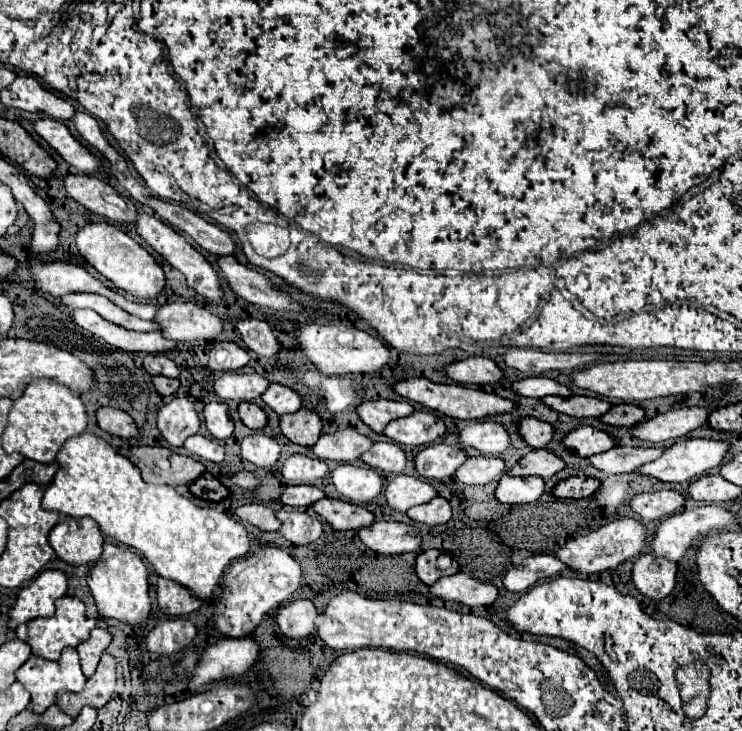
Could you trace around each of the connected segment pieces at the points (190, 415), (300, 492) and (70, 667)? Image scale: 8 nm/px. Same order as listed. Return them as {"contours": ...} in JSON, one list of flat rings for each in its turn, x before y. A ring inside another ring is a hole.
{"contours":[[[176,397,158,411,158,429,172,447,182,447,200,429,200,417,188,397]],[[292,485,286,487,280,501,284,505,292,505,292,507,308,507,320,499,324,499,326,493,320,487,314,485]],[[66,647,60,655,58,661,48,661,48,659,42,659,42,657,30,657,18,671,16,671,16,679,26,687,26,691,30,691,32,695,32,701,30,701,30,709,34,713,42,713,46,711,50,705,56,703,56,695,58,691,72,691,72,693,78,693,82,691,84,683,86,683,86,677,84,673,80,671,80,661,78,661,78,653,74,647]]]}

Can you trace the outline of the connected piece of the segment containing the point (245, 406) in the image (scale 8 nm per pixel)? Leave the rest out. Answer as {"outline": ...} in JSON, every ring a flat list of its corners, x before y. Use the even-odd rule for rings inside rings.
{"outline":[[250,401,240,403,238,413,240,413,242,423,244,423,246,427,250,427,250,429,264,429,266,423,268,423,268,415,266,415,264,409,260,409,256,403,250,403]]}

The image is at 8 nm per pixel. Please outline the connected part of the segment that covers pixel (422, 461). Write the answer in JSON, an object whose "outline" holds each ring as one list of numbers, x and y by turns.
{"outline":[[430,445,416,455,416,471,428,479,446,479,456,473,456,469,468,459,466,451,456,445]]}

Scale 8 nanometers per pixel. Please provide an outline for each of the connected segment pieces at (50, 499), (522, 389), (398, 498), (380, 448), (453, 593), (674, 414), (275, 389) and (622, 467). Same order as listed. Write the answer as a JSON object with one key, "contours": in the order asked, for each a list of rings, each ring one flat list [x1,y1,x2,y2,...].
{"contours":[[[80,433,80,435,76,435,76,437,70,437,70,439,62,445,62,449,58,451,56,463,58,463,60,467,58,467,54,479,52,479,52,481,48,483,48,487,44,489,44,497,42,497,42,507,44,507,44,509,54,509,54,511,60,511,60,513,70,515,70,517,86,517,86,515,92,517,92,519,100,525,100,531,102,531,104,535,116,539,118,543,124,543,124,545,128,545,128,547,138,549,138,553,142,553,142,557,144,557,148,563,154,565,154,569,156,569,156,573,158,573,160,577,178,581,180,585,186,585,196,597,208,599,208,597,212,595,214,587,218,585,218,579,222,577,224,569,226,569,234,559,240,559,240,557,244,557,244,555,248,553,250,539,248,539,248,533,246,533,246,529,244,529,244,525,242,525,240,521,236,521,236,519,232,519,232,517,228,517,226,513,220,513,220,511,216,511,216,509,194,505,190,499,178,495,178,493,174,491,174,487,170,487,170,485,150,485,150,483,146,483,146,481,142,479,138,467,136,467,128,457,120,455,120,453,118,453,106,439,102,439,102,437,96,437,96,435,92,435,92,433]],[[526,377,522,381,516,381,512,389,518,395,524,397,546,397,546,395,560,395,560,397,570,397,572,391,570,387,550,379,550,377]],[[396,475,386,487,388,505,402,513,406,513,414,505,422,505,422,503,434,499,436,495,438,493,430,483,426,483,414,475]],[[378,441,362,455,362,461,378,471,402,473,406,467,406,453,398,443]],[[466,573,442,577,442,579,438,579,438,583,434,583,430,587,430,591,432,591,432,595,442,597,444,601,458,601,468,607,490,605,496,601,496,597,500,593,498,587,494,587,492,583,482,583]],[[704,407,670,409,636,425,634,437,652,443,666,443,670,439,680,439,690,431,702,427,708,421,708,415,710,413]],[[270,383,270,387,266,389,266,393,262,395,264,403,268,403,278,415,284,415,284,413,294,413,302,407,304,403,304,397,286,387,286,385,280,385,280,383]],[[612,447,610,451,592,455,590,463,596,469,618,475,618,473,630,473,630,471,658,459,664,451,666,451,666,447]]]}

